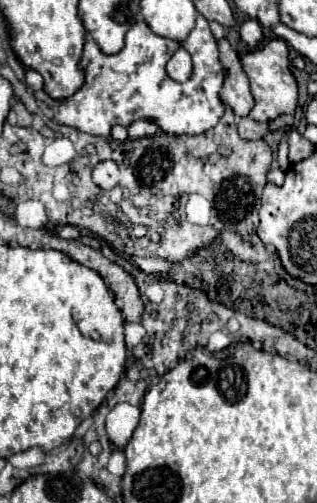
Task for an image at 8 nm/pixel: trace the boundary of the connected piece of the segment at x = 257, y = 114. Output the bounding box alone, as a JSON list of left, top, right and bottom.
[240,39,298,121]

